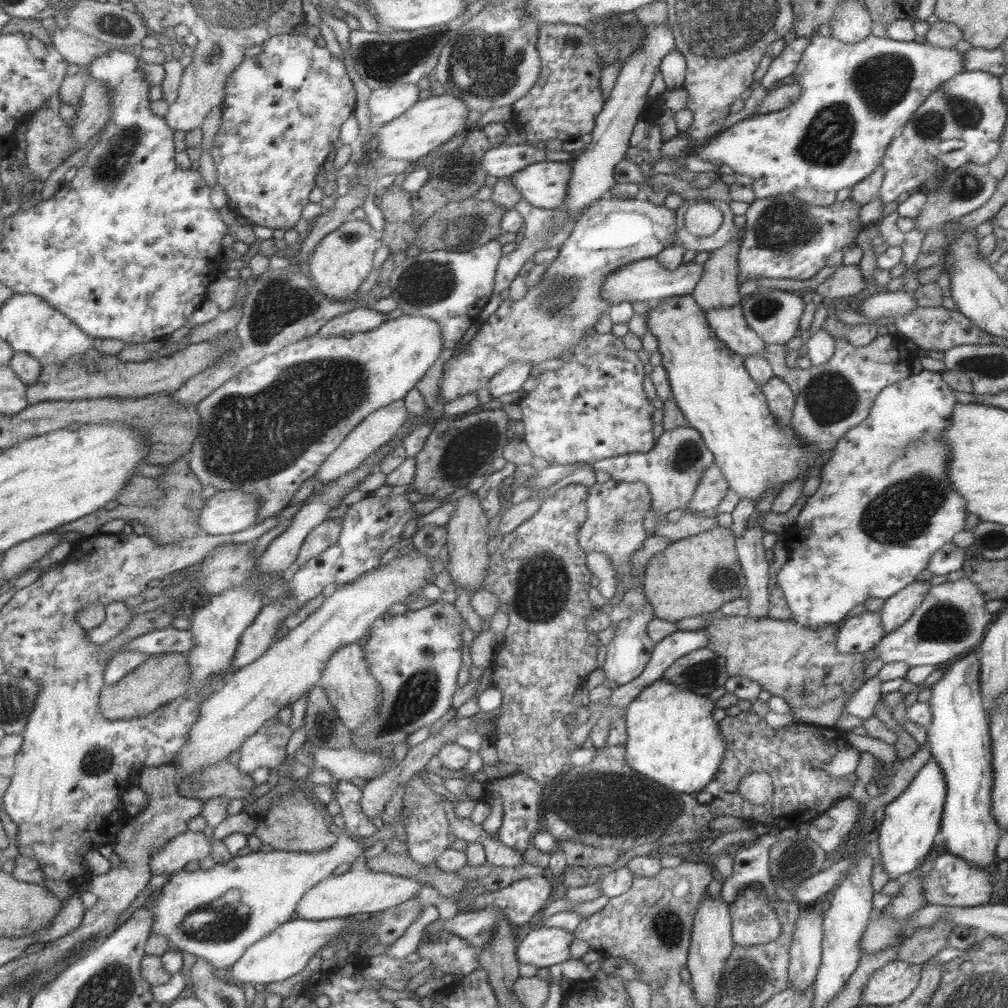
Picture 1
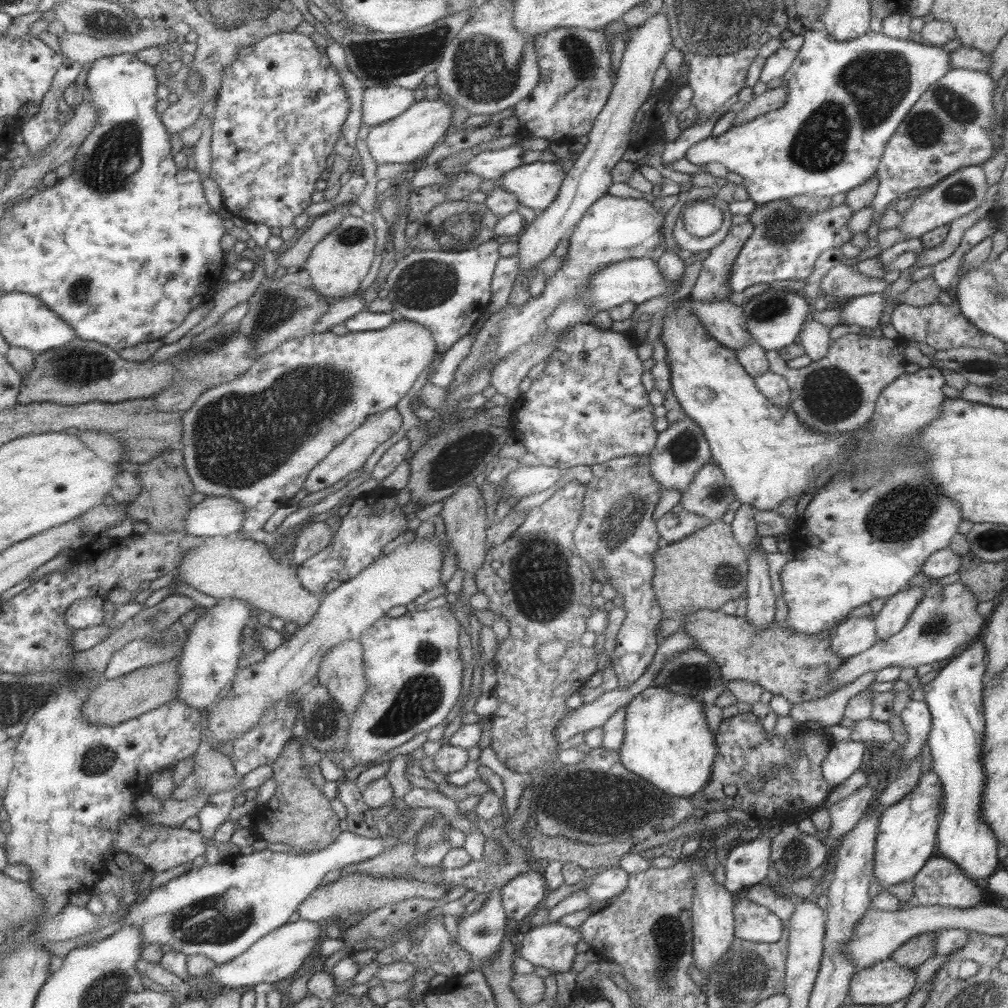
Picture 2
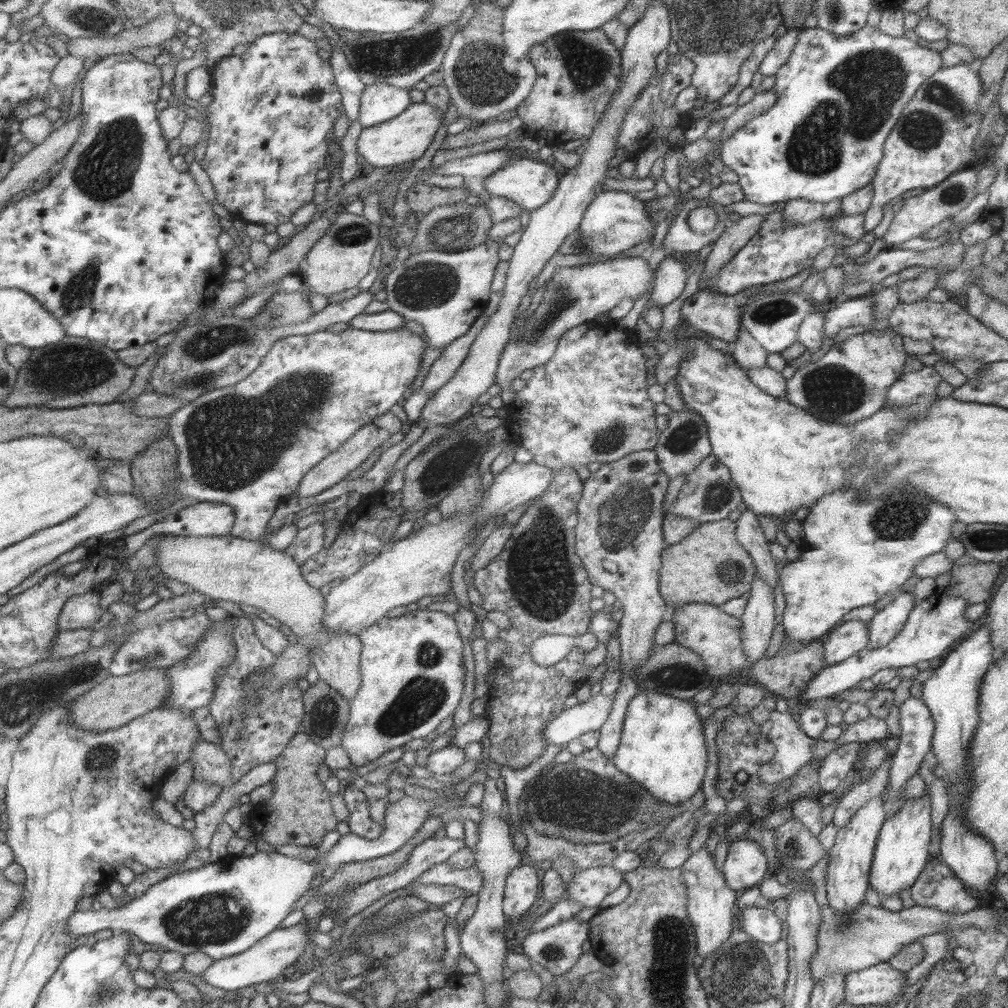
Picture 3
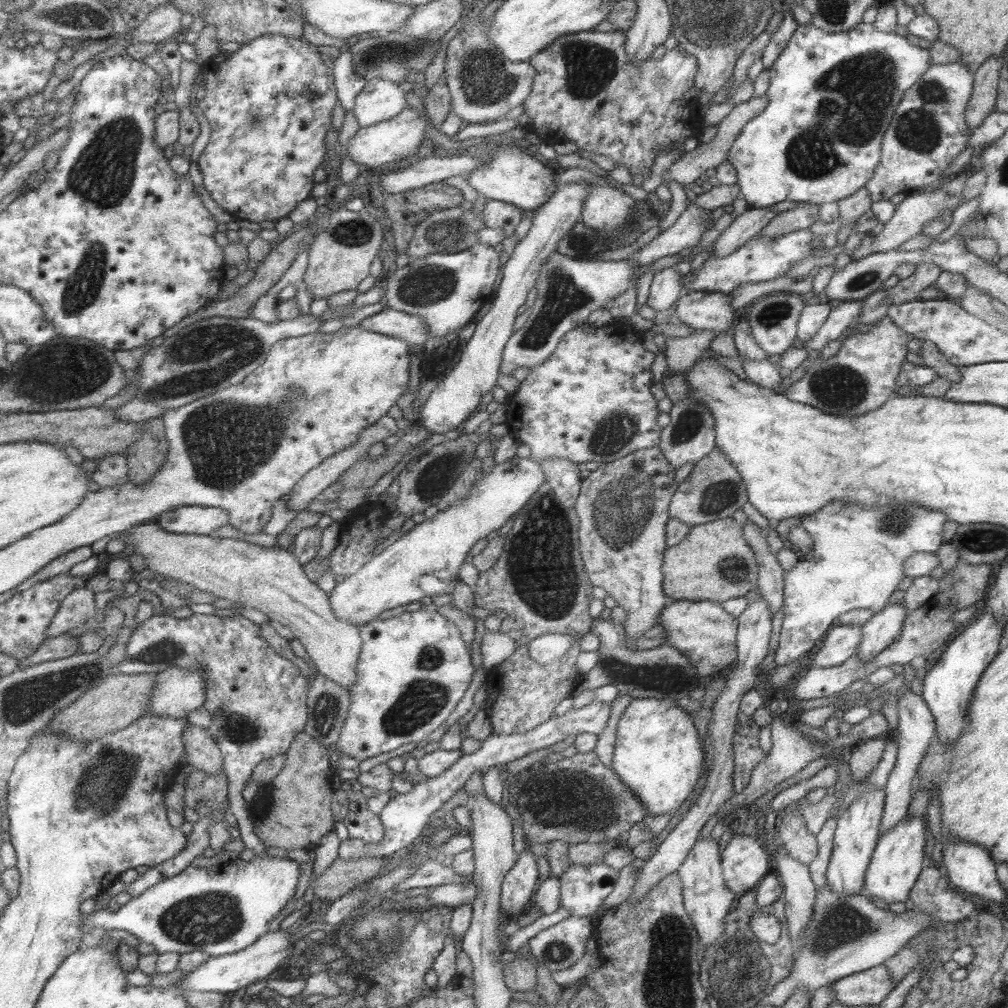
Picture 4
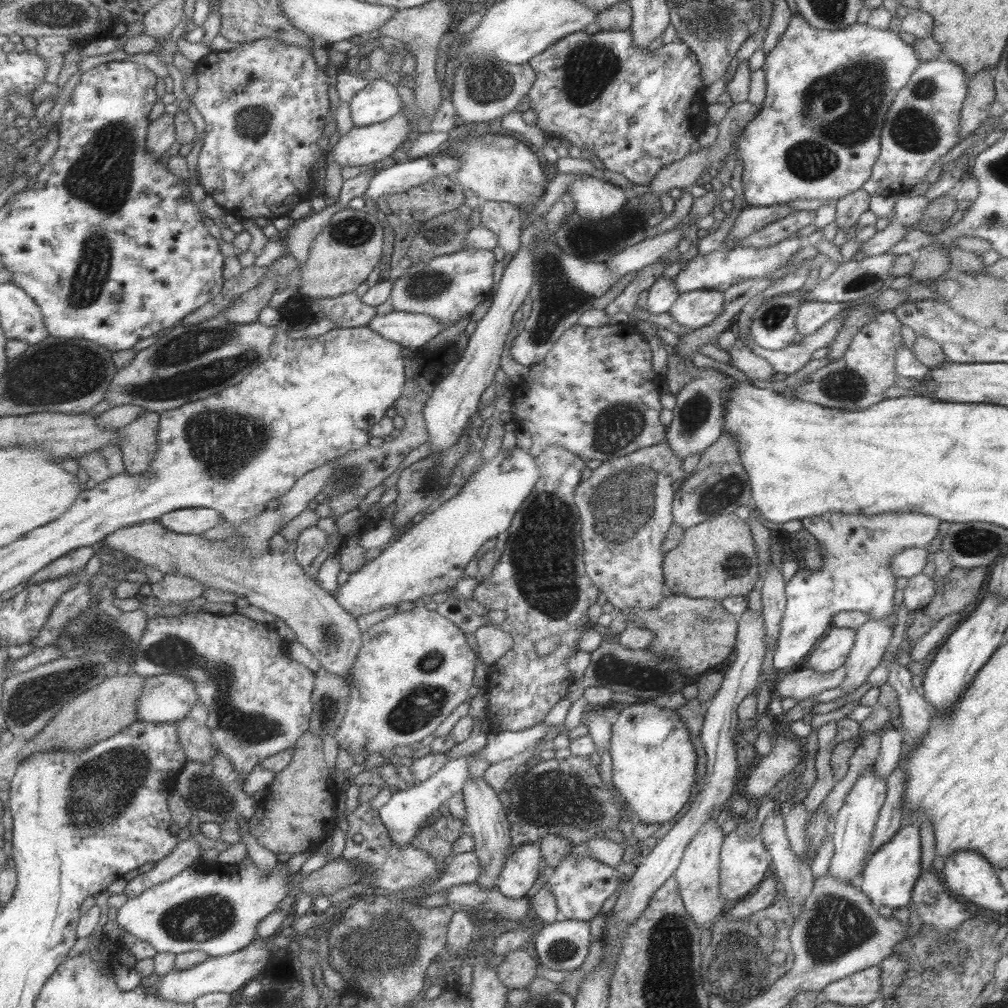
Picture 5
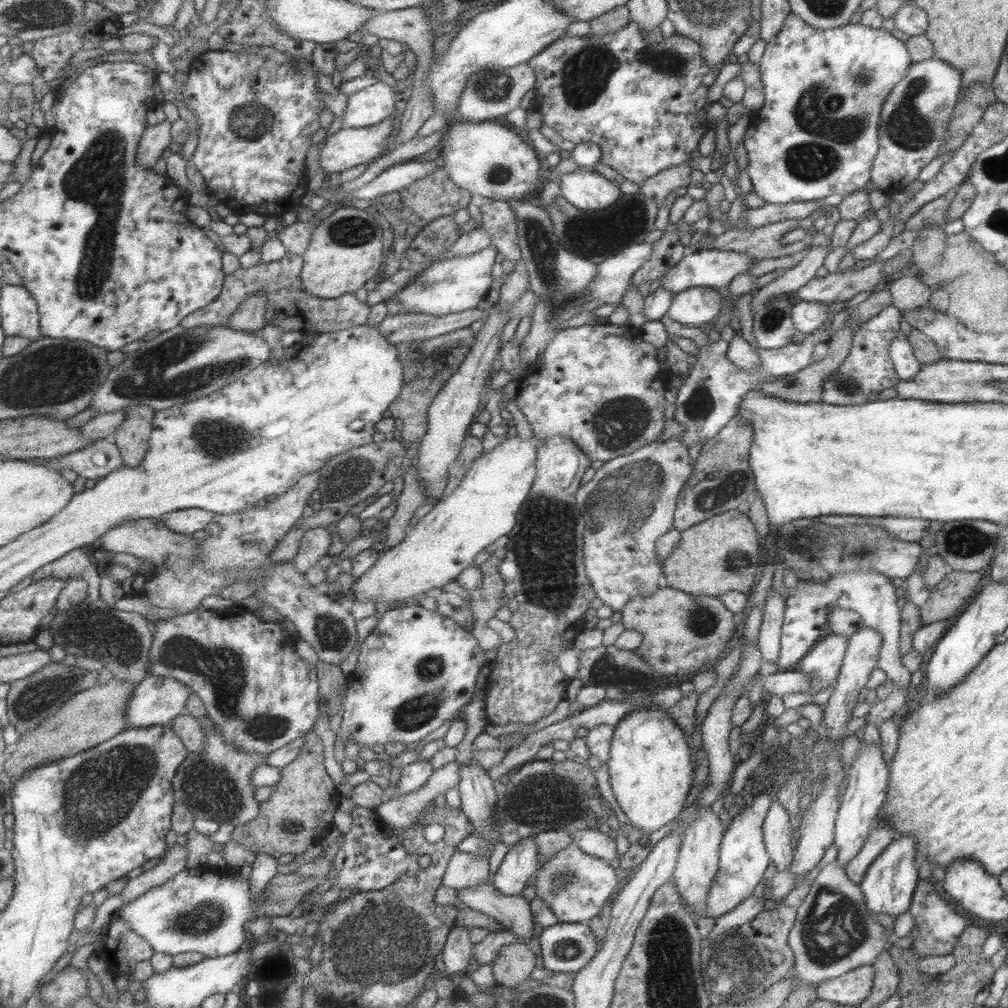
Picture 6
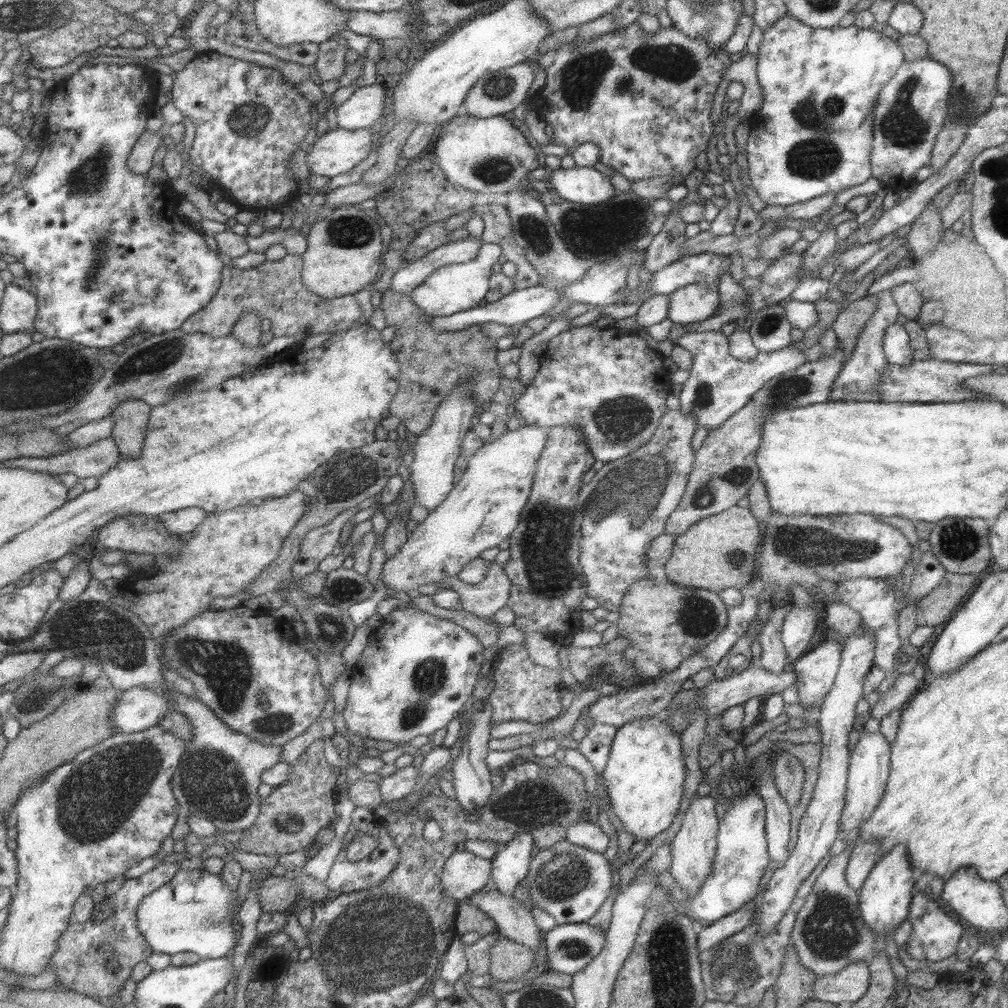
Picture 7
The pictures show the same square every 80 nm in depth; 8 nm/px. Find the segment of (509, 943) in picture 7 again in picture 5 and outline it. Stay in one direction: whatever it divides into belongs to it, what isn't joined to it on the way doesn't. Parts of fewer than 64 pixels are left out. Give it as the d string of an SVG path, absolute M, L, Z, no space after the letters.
M523 948L505 954L504 959L495 967L499 980L508 988L526 989L535 978L535 971L539 963L533 954Z

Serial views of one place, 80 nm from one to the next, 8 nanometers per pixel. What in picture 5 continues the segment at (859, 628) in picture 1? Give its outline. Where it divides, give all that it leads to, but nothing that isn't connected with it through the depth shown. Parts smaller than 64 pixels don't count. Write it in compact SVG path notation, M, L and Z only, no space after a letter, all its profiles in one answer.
M833 628L825 634L825 638L816 644L808 653L805 666L819 672L829 674L837 670L847 659L855 641L855 632L849 628Z

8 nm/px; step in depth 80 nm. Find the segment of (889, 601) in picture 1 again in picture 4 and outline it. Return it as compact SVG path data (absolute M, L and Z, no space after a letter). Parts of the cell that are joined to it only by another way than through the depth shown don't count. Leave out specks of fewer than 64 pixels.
M887 604L883 610L873 614L859 630L861 643L855 651L855 658L867 664L877 653L885 650L900 632L901 625L906 618L904 604Z

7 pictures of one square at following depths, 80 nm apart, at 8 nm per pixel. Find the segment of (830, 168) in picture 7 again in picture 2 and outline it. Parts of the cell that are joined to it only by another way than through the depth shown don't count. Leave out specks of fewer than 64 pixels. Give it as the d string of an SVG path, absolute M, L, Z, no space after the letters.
M809 29L802 37L804 41L797 56L782 76L788 97L781 108L770 110L746 124L736 124L720 136L710 135L685 153L684 158L693 165L717 162L730 172L739 174L747 198L757 205L795 194L829 198L867 182L875 175L885 144L909 109L927 86L937 82L951 68L950 52L942 47L894 39L882 32L868 30L857 38L838 41L825 30Z

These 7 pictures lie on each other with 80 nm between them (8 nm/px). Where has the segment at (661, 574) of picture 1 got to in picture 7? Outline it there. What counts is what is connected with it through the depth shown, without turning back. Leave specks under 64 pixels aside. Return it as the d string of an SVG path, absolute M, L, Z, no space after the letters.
M738 505L732 506L719 514L700 518L689 526L683 534L675 537L670 557L664 564L665 579L685 588L701 588L719 593L725 588L745 588L755 572L758 547L761 543L762 527L751 511Z

